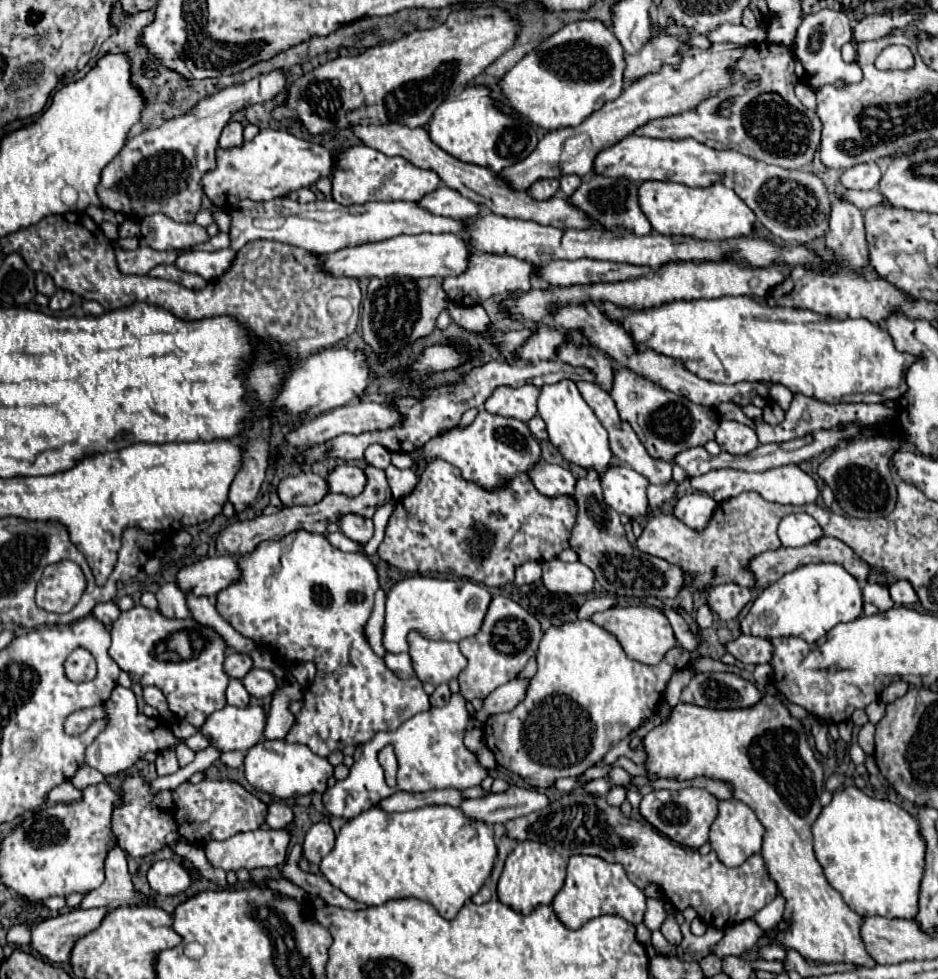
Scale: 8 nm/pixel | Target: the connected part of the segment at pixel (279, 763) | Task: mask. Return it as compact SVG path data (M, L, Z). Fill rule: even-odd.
M259 740L253 748L247 750L243 770L247 782L253 788L267 792L279 800L305 796L311 792L325 792L327 780L333 776L333 766L327 758L313 754L303 744L289 744L285 740Z

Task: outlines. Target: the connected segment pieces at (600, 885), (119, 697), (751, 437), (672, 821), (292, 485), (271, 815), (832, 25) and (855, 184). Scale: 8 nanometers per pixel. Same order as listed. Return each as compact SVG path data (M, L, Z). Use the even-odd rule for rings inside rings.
M571 856L567 864L567 878L559 894L553 898L551 904L553 912L557 918L567 926L567 928L581 928L581 924L603 916L603 914L615 914L629 924L639 924L643 922L645 914L645 894L625 876L625 870L621 864L609 864L601 860L599 856Z
M117 684L113 688L109 700L103 704L103 708L105 708L107 726L103 728L103 732L85 750L85 764L91 766L91 768L95 768L95 770L99 770L105 776L111 776L111 774L119 774L119 772L129 770L147 752L163 752L167 748L175 748L181 742L187 744L195 752L205 750L209 746L209 740L205 736L201 736L199 732L193 734L187 740L179 740L171 732L171 728L163 726L155 718L147 718L145 714L141 714L137 710L137 698L135 698L135 694L133 694L131 688L123 688L123 686Z
M721 422L717 428L717 444L729 454L747 454L759 446L755 430L739 422Z
M683 788L683 790L657 790L641 798L639 814L661 834L687 848L699 848L709 838L709 826L717 818L717 798L705 788Z
M305 470L297 476L287 476L277 486L277 496L285 506L299 506L299 504L315 504L327 494L325 478Z
M273 802L273 804L269 804L267 822L269 822L269 826L271 826L273 830L277 830L277 828L287 828L287 826L293 822L293 812L291 812L291 808L287 808L285 804Z
M823 8L821 12L813 12L813 14L805 16L799 26L797 44L793 50L797 78L801 82L809 84L811 88L821 88L821 86L833 84L837 80L859 82L861 68L857 64L845 64L841 58L841 46L849 40L851 40L851 22L845 12Z
M877 162L857 164L857 166L841 172L839 182L849 190L873 190L873 188L877 188L881 176L883 174L881 174L881 168L877 166Z

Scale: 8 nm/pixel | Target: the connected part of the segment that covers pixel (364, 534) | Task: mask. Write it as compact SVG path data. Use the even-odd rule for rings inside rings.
M345 514L345 516L341 516L339 528L341 528L341 532L347 538L359 542L361 546L367 544L371 540L371 536L373 536L373 522L369 518L357 516L357 514Z

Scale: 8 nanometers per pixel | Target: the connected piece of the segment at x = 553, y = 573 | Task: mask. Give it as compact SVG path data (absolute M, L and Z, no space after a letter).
M559 558L543 562L543 584L555 594L585 594L593 590L595 574L583 562L563 562Z

